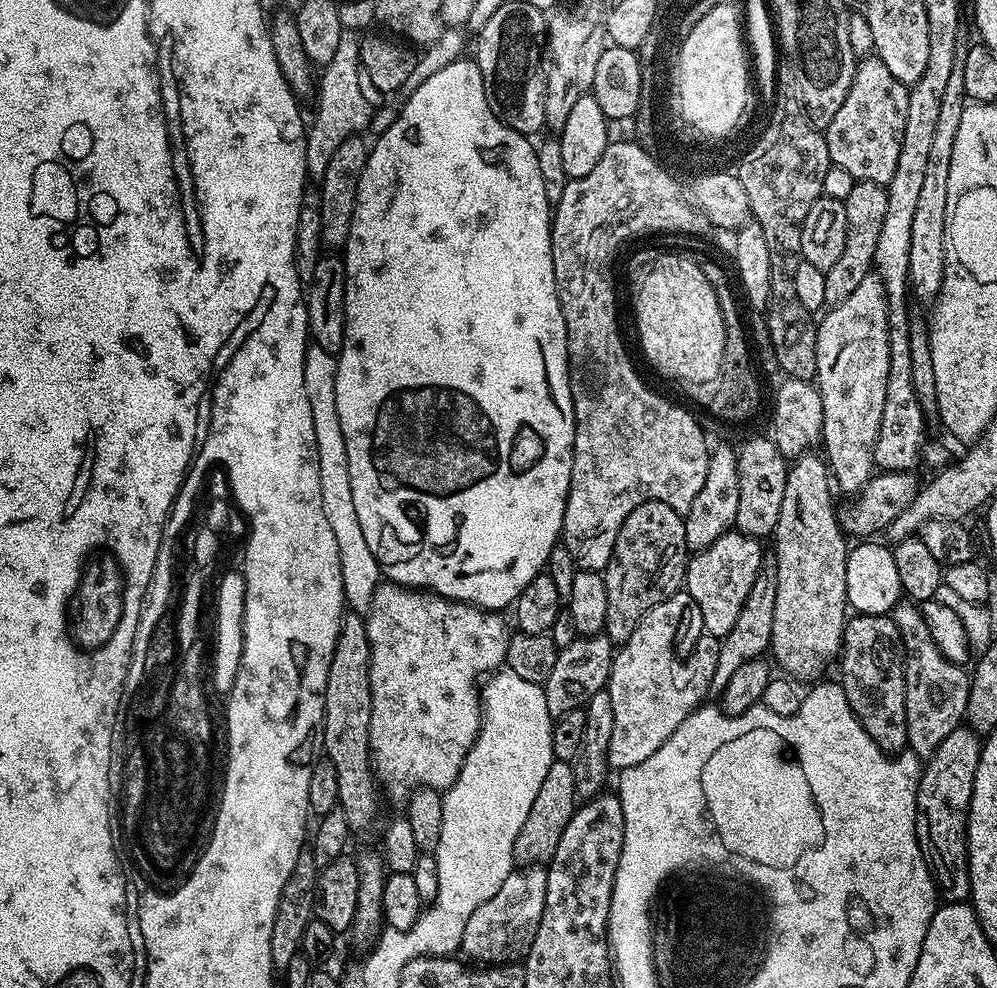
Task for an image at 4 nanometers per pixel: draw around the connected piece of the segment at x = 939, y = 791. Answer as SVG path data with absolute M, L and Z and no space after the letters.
M964 726L957 727L944 739L942 746L927 757L916 786L916 837L920 853L924 855L935 883L944 888L952 884L951 852L963 853L966 848L968 807L981 747L977 733Z

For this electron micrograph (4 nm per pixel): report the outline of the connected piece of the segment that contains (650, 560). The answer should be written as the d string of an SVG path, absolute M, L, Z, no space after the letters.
M647 500L622 522L612 557L604 567L606 582L606 622L603 635L609 636L613 645L623 646L644 623L644 617L681 591L686 580L686 546L684 517L666 502Z

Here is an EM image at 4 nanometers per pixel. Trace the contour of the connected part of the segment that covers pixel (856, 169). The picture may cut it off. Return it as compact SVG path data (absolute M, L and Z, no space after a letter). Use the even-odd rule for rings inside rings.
M865 55L857 63L844 103L824 132L828 153L837 169L845 168L856 180L877 180L885 186L892 181L906 130L909 91L909 85L898 82L878 55Z

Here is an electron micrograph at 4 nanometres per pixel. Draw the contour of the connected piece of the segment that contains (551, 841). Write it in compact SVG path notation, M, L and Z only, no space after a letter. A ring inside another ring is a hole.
M554 762L546 770L546 778L542 778L538 798L534 798L534 806L530 806L526 826L522 826L518 834L514 860L521 869L547 865L557 855L556 847L561 847L564 832L572 823L572 816L578 807L577 775L577 769L568 762Z

